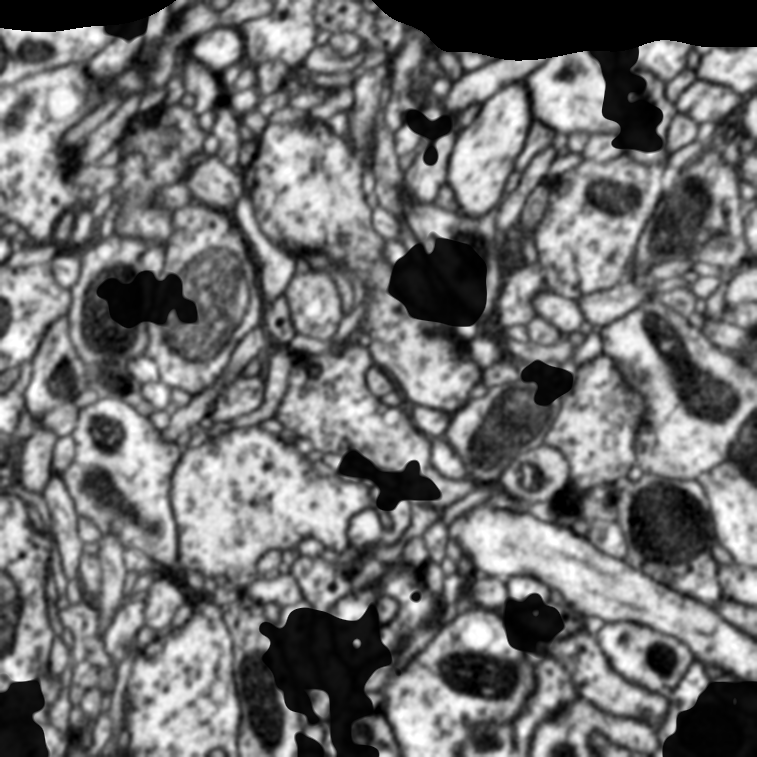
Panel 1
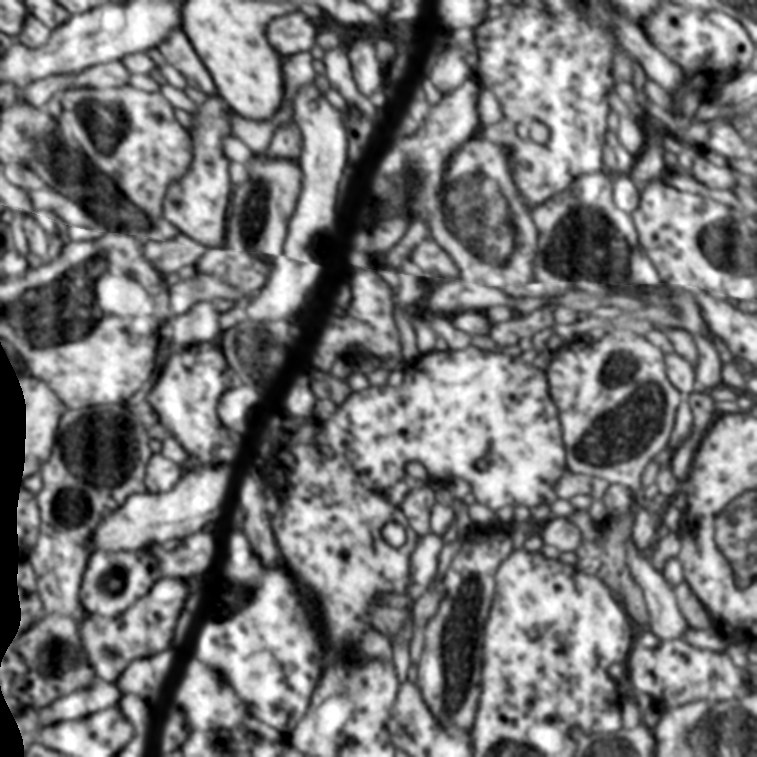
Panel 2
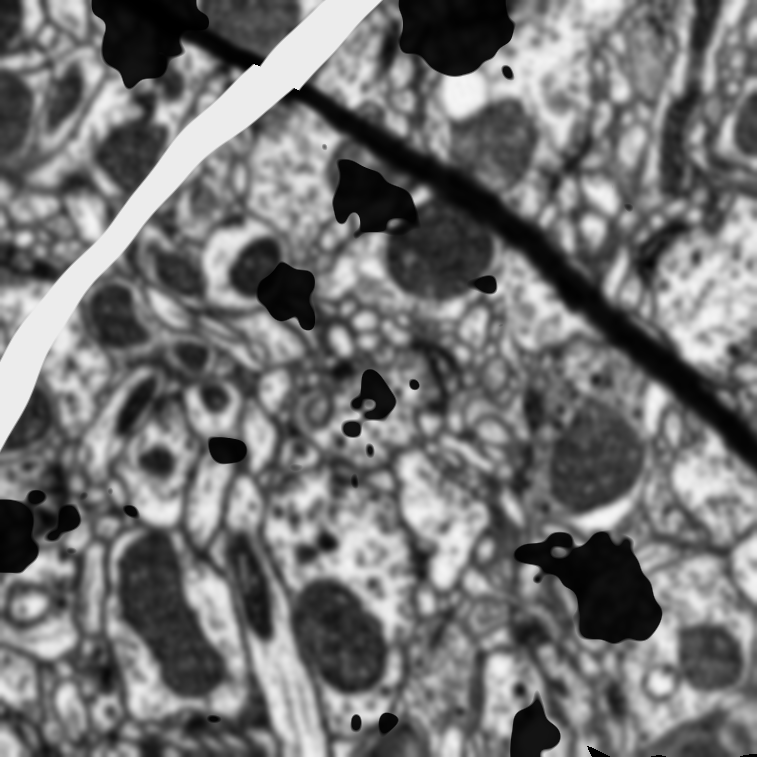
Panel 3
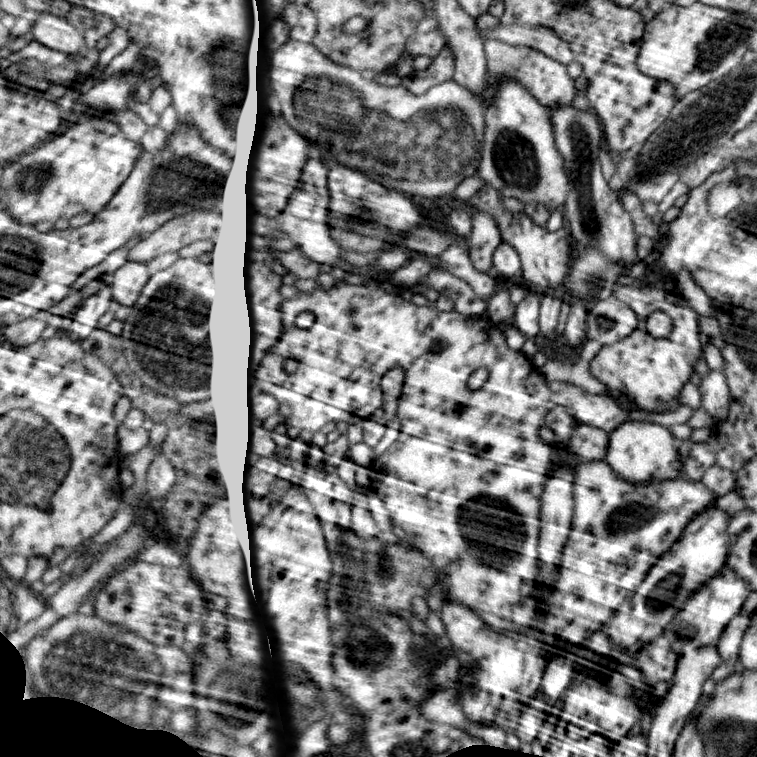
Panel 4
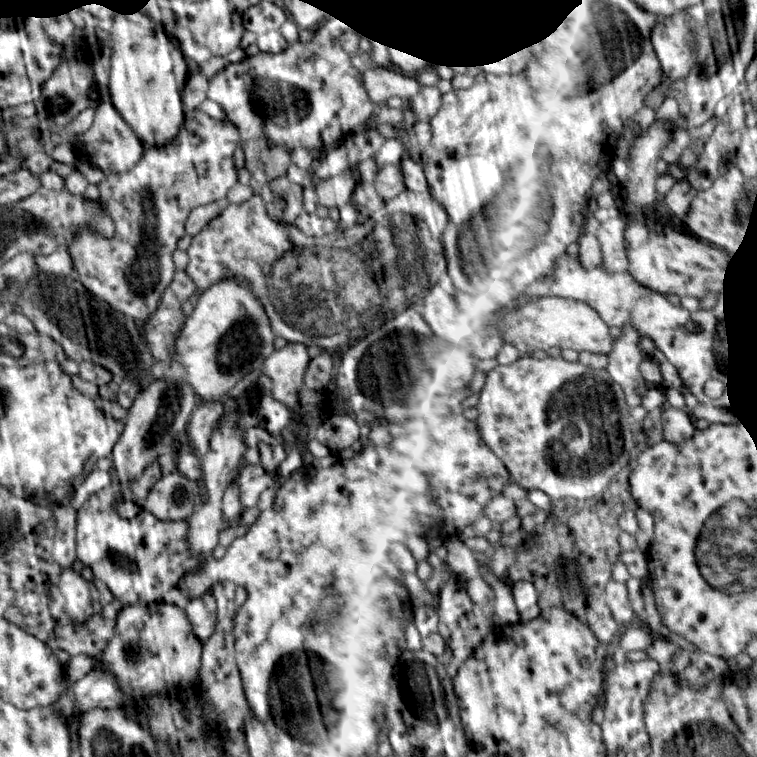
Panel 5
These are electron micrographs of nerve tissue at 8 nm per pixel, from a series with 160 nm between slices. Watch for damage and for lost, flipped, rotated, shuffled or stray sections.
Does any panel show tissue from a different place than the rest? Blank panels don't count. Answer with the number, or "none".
none

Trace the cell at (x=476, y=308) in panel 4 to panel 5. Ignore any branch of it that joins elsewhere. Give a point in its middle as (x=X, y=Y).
(x=339, y=432)

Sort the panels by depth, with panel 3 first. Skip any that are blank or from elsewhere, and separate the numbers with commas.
3, 5, 4, 2, 1

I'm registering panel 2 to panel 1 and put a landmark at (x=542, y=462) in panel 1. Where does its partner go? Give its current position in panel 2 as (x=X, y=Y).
(x=245, y=393)

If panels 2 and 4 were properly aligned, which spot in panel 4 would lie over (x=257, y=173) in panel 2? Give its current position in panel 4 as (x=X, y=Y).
(x=558, y=82)

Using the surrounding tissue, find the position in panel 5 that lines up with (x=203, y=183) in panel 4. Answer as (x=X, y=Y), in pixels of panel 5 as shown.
(x=568, y=286)

